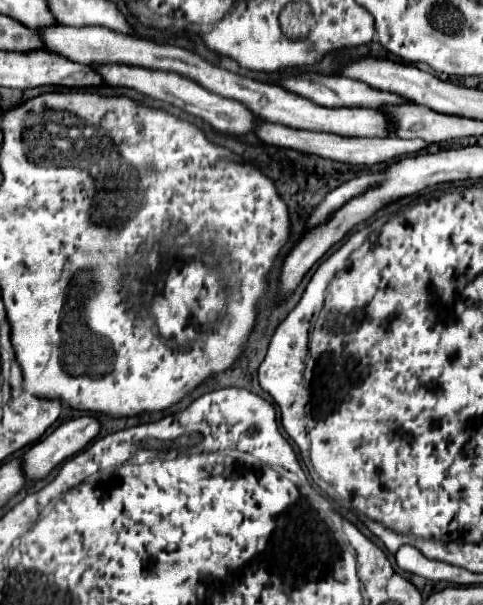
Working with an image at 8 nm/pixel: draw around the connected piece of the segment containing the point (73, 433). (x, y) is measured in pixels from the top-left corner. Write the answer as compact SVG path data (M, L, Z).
M79 416L63 422L49 436L25 450L23 470L27 480L45 478L55 466L81 452L99 432L101 422L95 416Z

